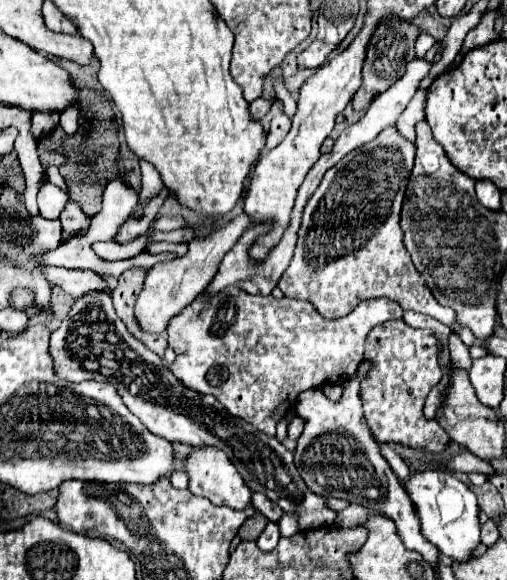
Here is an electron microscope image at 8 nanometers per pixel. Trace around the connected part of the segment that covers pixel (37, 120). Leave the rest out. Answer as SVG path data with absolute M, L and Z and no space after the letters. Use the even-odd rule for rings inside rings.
M35 112L32 116L31 132L37 138L43 138L45 134L49 134L57 124L59 124L60 113L58 112Z

